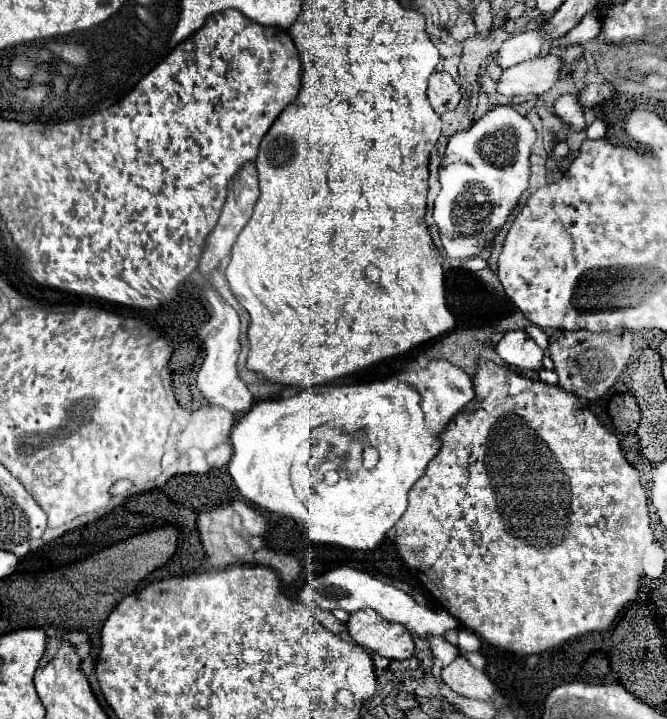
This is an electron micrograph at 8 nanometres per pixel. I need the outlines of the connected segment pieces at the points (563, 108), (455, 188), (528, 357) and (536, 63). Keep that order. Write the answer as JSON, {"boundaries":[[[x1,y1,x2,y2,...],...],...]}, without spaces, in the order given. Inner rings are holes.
{"boundaries":[[[574,95,558,97,554,109,556,109,556,115,564,123,568,123,572,129,580,131,584,127,584,109,582,109,582,105,578,103,578,99]],[[510,105,492,109,472,127,450,137,440,167,442,189,434,203,434,221,450,259,478,255,508,221,520,195,528,189,530,149,534,141,536,129]],[[506,331,496,345,496,351,512,367,530,371,542,369,544,351,532,339,528,339,524,331]],[[546,55,524,61,516,67,504,69,496,81,496,91,506,97,516,95,544,95,560,75,560,57]]]}

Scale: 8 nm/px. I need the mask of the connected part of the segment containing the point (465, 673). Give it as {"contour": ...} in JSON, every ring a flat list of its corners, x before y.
{"contour":[[458,657,446,669,442,669,442,679,458,695,470,697,470,699,492,701,494,691,496,691,494,683,488,679,488,675,474,669,470,665,470,661,464,657]]}

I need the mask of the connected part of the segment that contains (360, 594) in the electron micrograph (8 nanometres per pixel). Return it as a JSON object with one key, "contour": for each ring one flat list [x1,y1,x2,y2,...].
{"contour":[[334,567,326,573,322,573,320,577,312,579,302,591,300,591,300,599,310,605,310,607,322,607,322,611,332,611,332,609,344,609,348,613,354,613,358,609,364,609,364,607,370,607,374,611,378,611,382,617,386,617,388,621,392,623,402,623,406,625,406,629,418,637,426,637,428,633,432,635,438,635,438,637,444,637,446,629,456,629,458,627,458,621,444,609,440,611,434,611,434,609,428,609,428,607,422,607,418,605,408,593,392,587,392,585,386,585,382,583,380,579,376,577,370,577,368,573,364,571,358,571,358,569,352,569,352,567]]}

